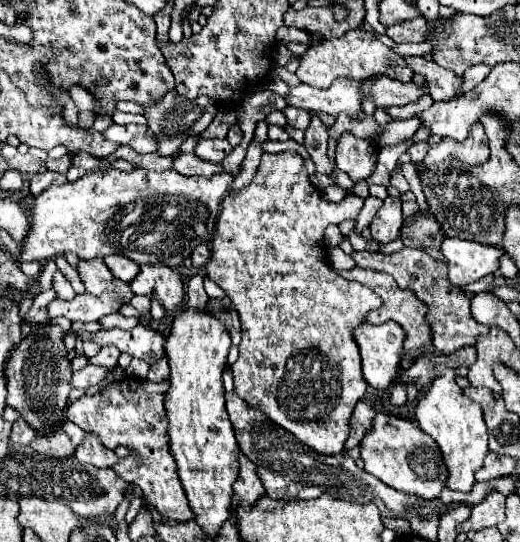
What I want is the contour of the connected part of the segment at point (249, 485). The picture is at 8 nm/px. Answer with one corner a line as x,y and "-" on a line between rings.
240,453
240,475
234,483
234,497
232,497
232,509
236,509
242,501
248,501
250,505
264,495
264,485
258,477
256,465

